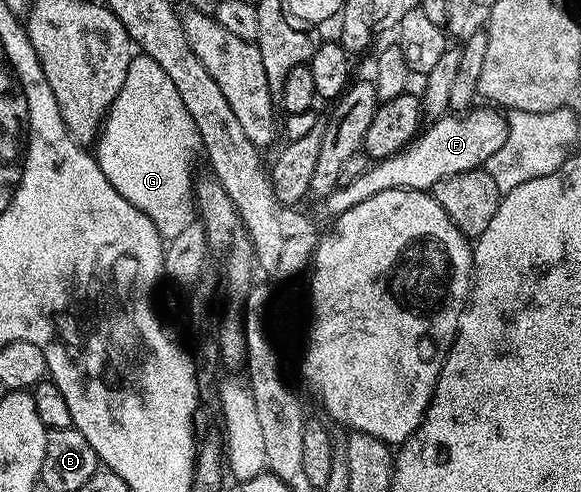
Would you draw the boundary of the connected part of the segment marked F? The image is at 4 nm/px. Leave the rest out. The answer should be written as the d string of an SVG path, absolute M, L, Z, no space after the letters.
M487 105L481 106L483 107L476 106L466 113L448 113L442 119L434 120L427 132L424 130L415 142L398 155L378 160L349 185L336 187L334 193L325 200L328 213L331 217L337 217L353 209L353 205L369 201L369 197L377 193L398 187L408 191L430 192L437 181L453 177L453 173L465 173L482 168L489 161L489 157L497 153L501 135L500 132L487 128L487 122L498 121L500 112Z

